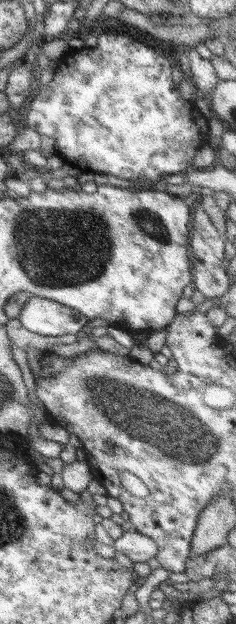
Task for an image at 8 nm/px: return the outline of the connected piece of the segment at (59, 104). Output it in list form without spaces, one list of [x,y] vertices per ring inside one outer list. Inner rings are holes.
[[[103,34],[99,36],[99,44],[95,47],[84,46],[79,50],[69,50],[58,59],[58,65],[53,79],[46,87],[41,89],[41,92],[30,98],[26,105],[25,116],[23,116],[21,125],[35,130],[38,134],[47,136],[55,141],[55,149],[57,156],[69,165],[82,170],[83,177],[91,176],[92,174],[104,174],[109,176],[116,176],[123,180],[135,180],[134,188],[137,191],[145,189],[158,189],[163,185],[163,175],[179,175],[192,170],[192,164],[197,152],[207,144],[208,140],[208,120],[204,118],[203,114],[194,105],[194,102],[186,101],[181,97],[179,88],[173,83],[171,79],[171,71],[173,66],[171,62],[157,54],[153,48],[143,46],[139,42],[131,42],[131,38],[127,36],[115,36],[115,34]]]

